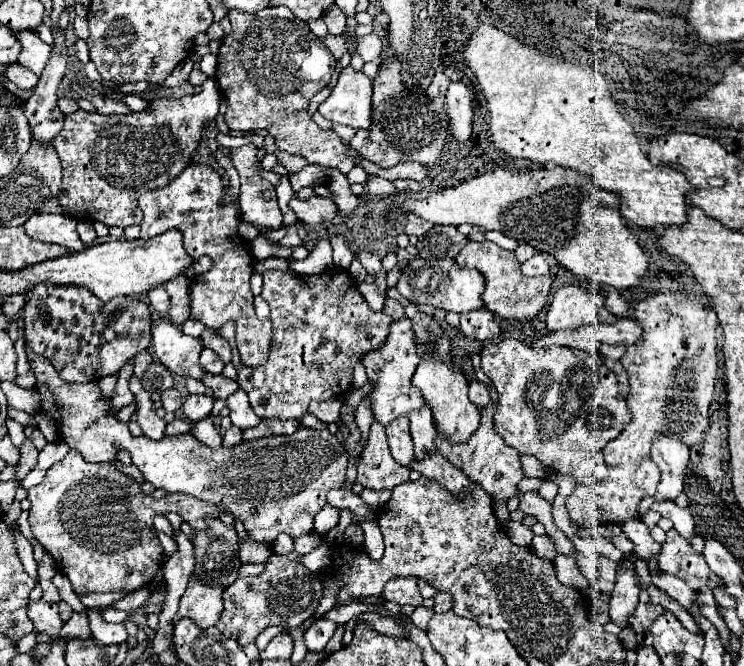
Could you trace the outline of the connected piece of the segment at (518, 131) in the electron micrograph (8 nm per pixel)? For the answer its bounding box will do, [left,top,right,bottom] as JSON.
[464,24,696,228]

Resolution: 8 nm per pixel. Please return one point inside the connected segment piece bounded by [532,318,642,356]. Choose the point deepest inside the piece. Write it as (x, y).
(623, 332)

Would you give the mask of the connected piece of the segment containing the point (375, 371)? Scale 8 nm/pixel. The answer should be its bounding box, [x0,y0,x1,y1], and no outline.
[362,316,426,426]

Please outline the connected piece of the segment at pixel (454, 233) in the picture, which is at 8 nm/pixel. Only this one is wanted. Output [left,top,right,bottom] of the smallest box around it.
[418,226,466,260]

